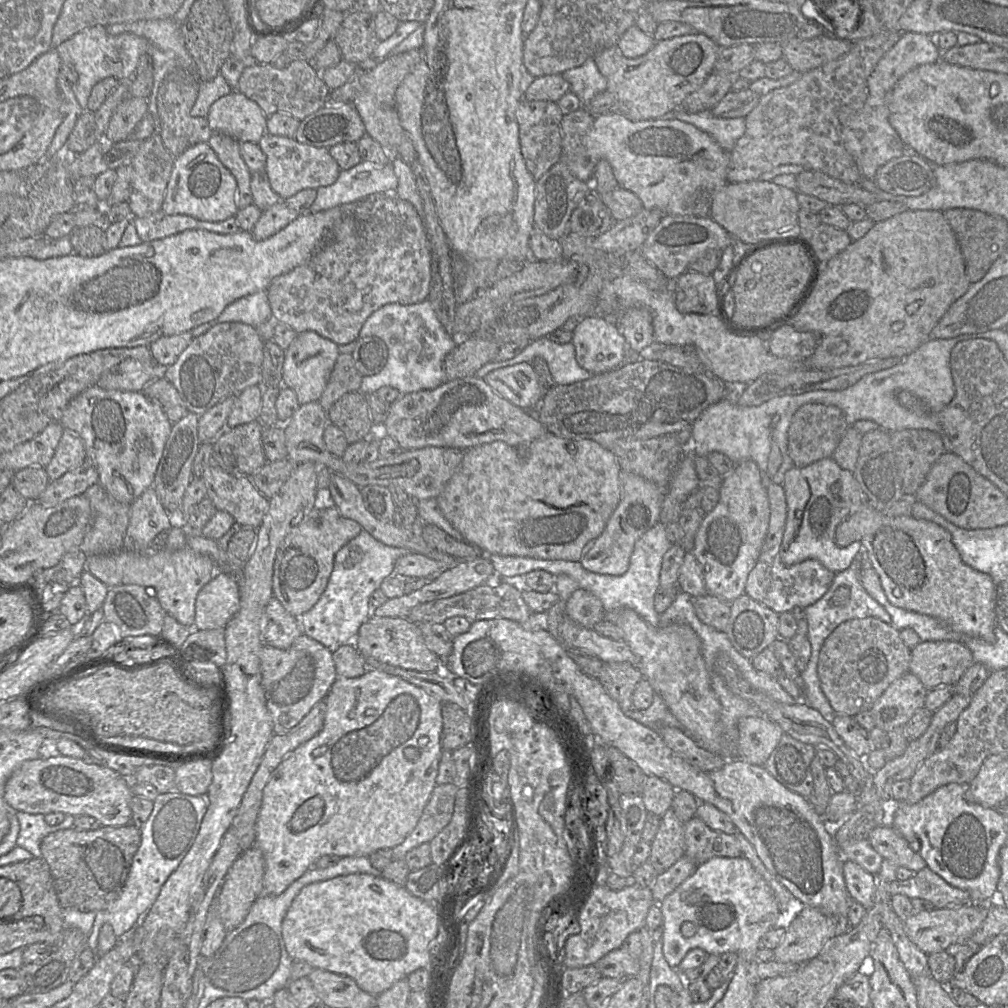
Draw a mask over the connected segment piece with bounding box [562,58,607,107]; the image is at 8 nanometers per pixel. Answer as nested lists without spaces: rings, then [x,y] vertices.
[[[593,58],[582,65],[562,73],[562,77],[569,82],[570,92],[581,101],[581,107],[586,107],[599,93],[606,91],[607,79],[601,74]]]

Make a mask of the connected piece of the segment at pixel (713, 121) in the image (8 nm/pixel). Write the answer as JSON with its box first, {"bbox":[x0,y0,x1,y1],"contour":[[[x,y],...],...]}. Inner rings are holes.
{"bbox":[660,108,746,152],"contour":[[[680,108],[671,111],[660,119],[678,119],[690,123],[698,129],[708,133],[726,151],[731,152],[741,136],[746,131],[745,117],[718,118],[711,110],[688,113]]]}

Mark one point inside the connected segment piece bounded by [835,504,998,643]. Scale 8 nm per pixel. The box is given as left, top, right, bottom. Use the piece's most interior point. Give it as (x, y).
(920, 569)

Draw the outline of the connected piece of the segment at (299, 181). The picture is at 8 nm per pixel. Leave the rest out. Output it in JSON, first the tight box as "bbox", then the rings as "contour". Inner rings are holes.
{"bbox":[258,132,341,200],"contour":[[[266,132],[258,143],[266,155],[265,171],[272,190],[286,200],[301,190],[318,189],[333,184],[341,171],[329,148],[298,142],[295,138],[275,136]]]}

